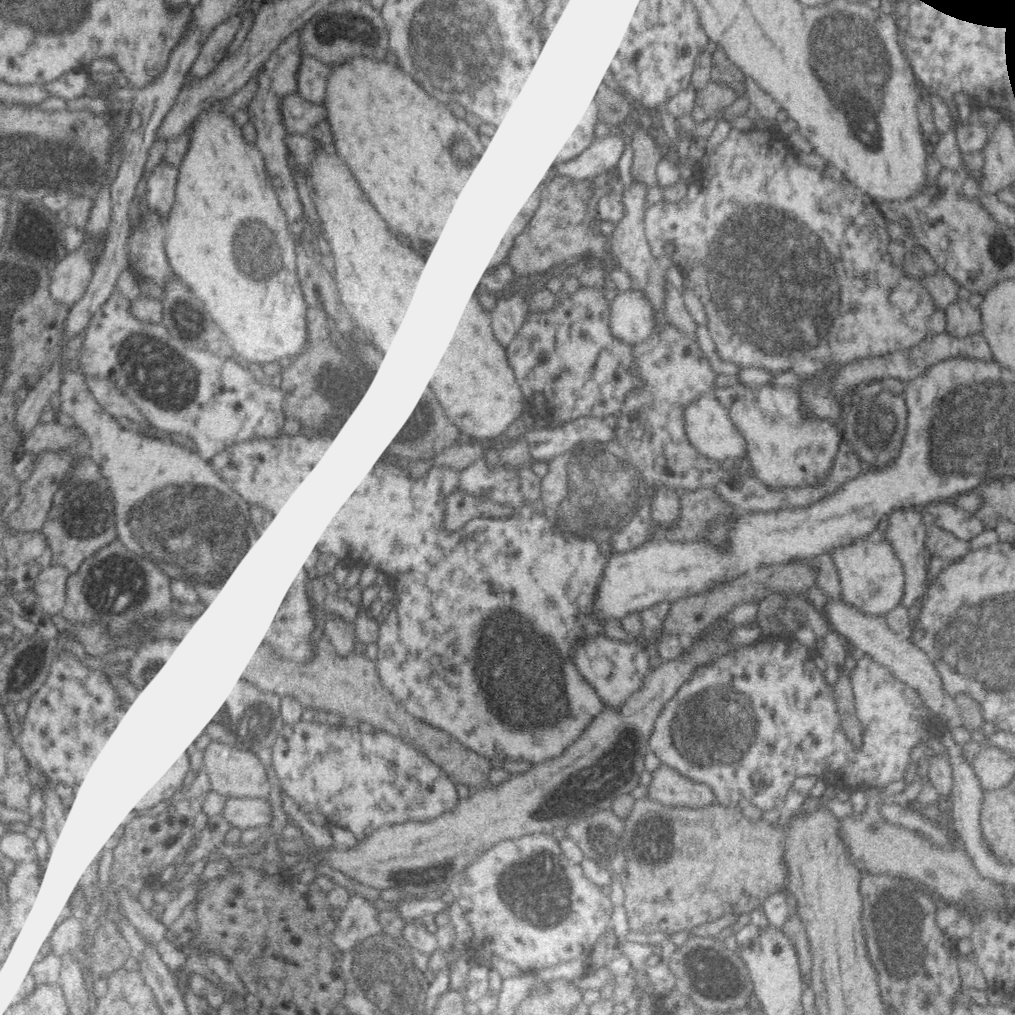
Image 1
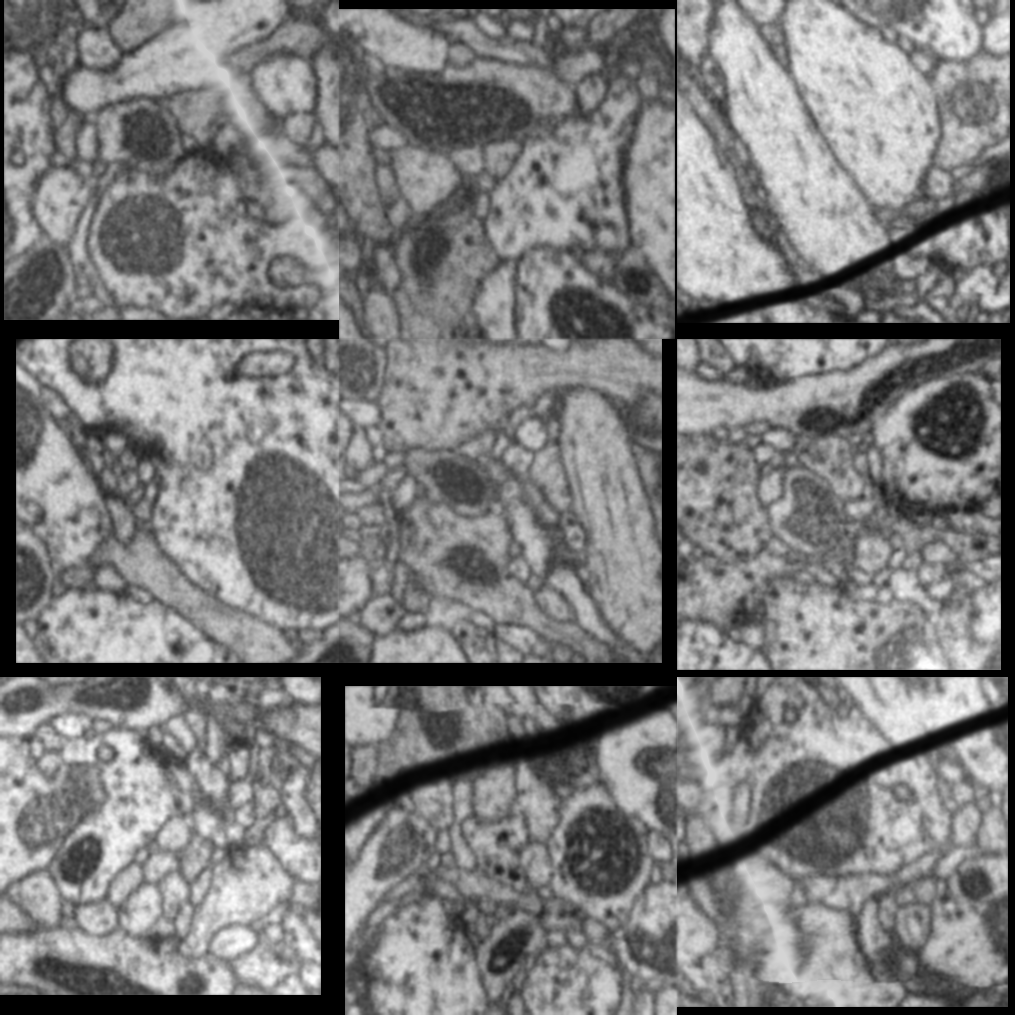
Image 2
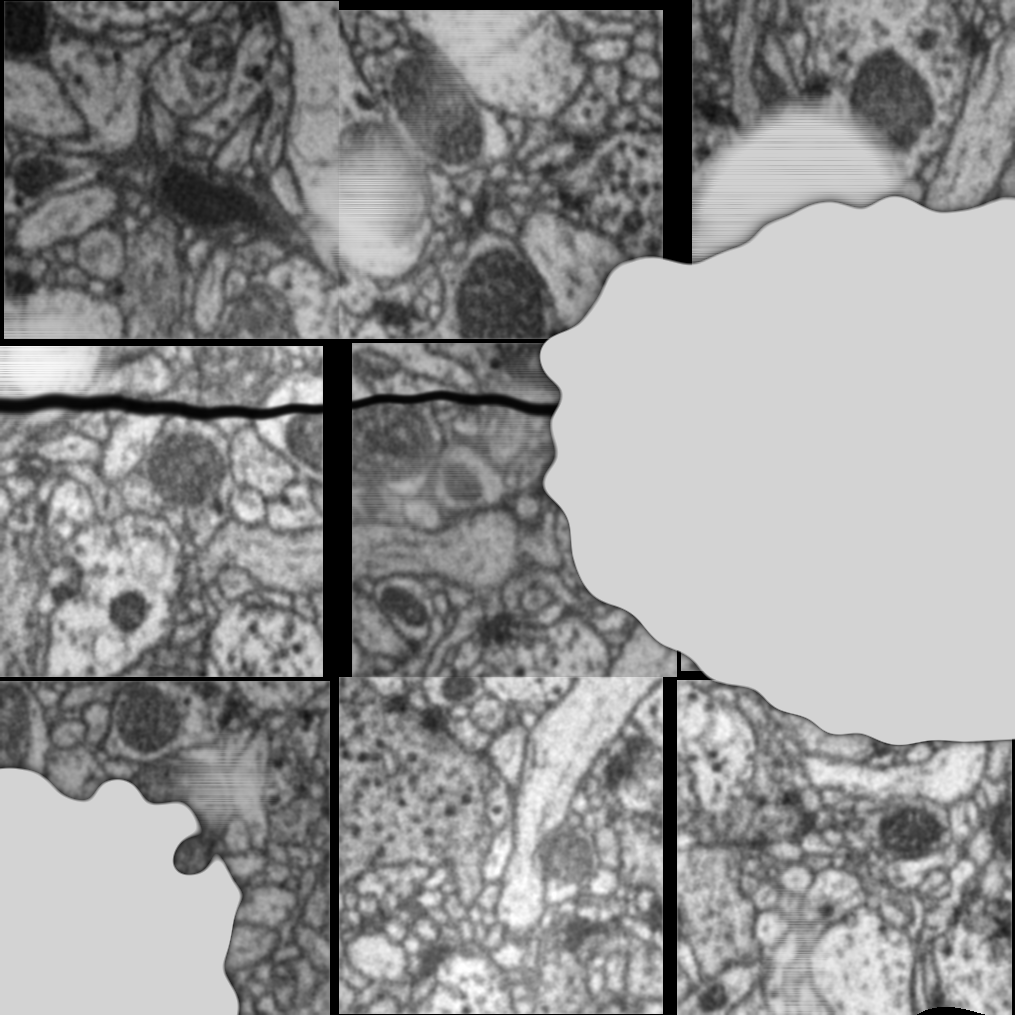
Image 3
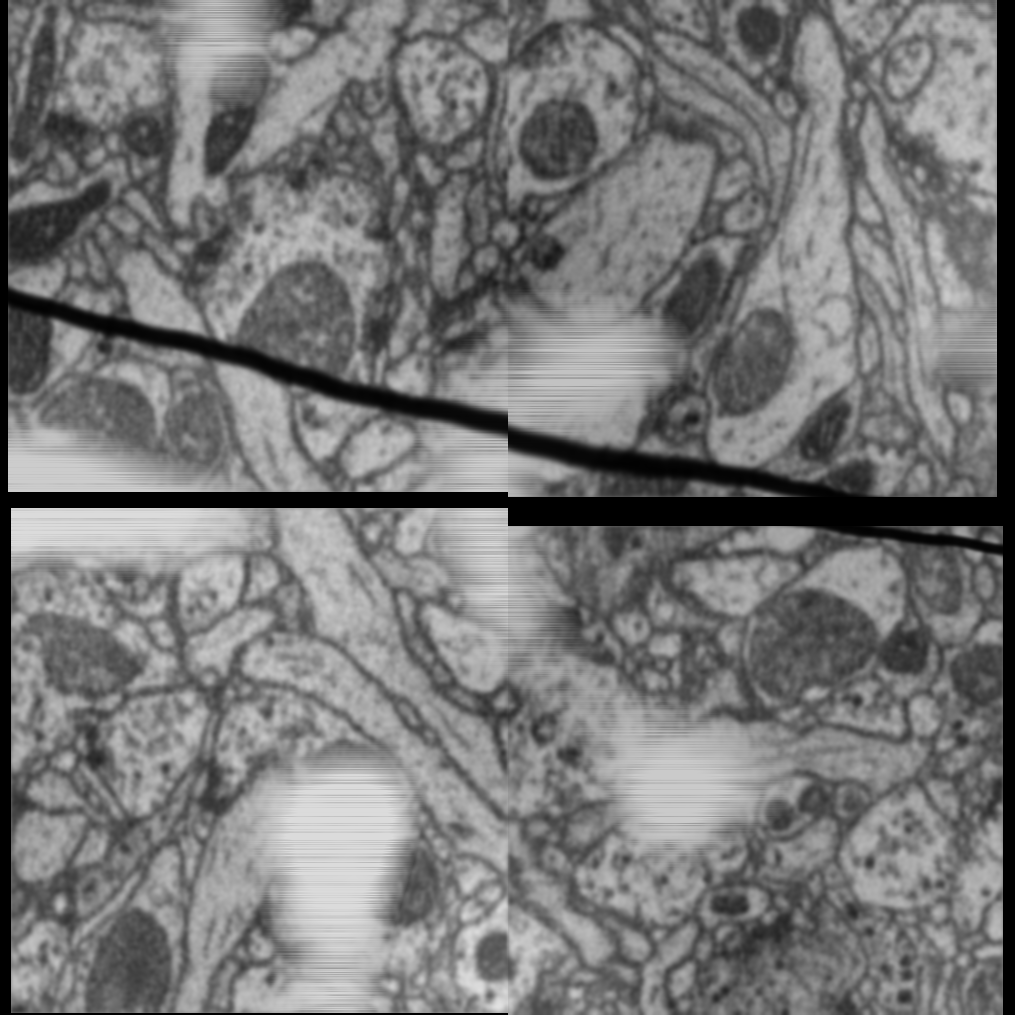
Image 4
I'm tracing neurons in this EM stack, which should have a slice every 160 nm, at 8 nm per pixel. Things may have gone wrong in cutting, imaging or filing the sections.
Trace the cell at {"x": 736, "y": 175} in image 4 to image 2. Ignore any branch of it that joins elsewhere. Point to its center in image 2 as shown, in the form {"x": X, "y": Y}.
{"x": 765, "y": 7}

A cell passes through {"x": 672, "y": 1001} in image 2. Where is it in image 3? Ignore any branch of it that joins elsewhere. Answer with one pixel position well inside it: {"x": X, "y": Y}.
{"x": 369, "y": 625}

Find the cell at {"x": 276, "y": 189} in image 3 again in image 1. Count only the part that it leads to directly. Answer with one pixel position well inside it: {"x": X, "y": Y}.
{"x": 161, "y": 191}

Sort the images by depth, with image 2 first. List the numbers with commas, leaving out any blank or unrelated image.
2, 1, 4, 3

